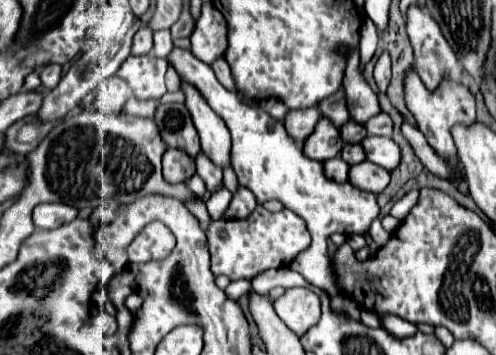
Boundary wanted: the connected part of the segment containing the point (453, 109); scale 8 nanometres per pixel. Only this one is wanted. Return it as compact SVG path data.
M412 70L410 74L406 74L406 104L410 108L410 112L416 116L418 122L418 130L426 136L428 144L434 148L434 152L446 160L446 164L450 166L454 180L464 180L464 170L460 166L458 160L458 152L452 140L452 126L462 124L462 126L470 126L476 120L476 110L474 110L474 96L470 94L470 90L462 84L456 82L442 82L438 90L430 92L426 90L426 86L422 86L422 80L418 78L418 74Z

